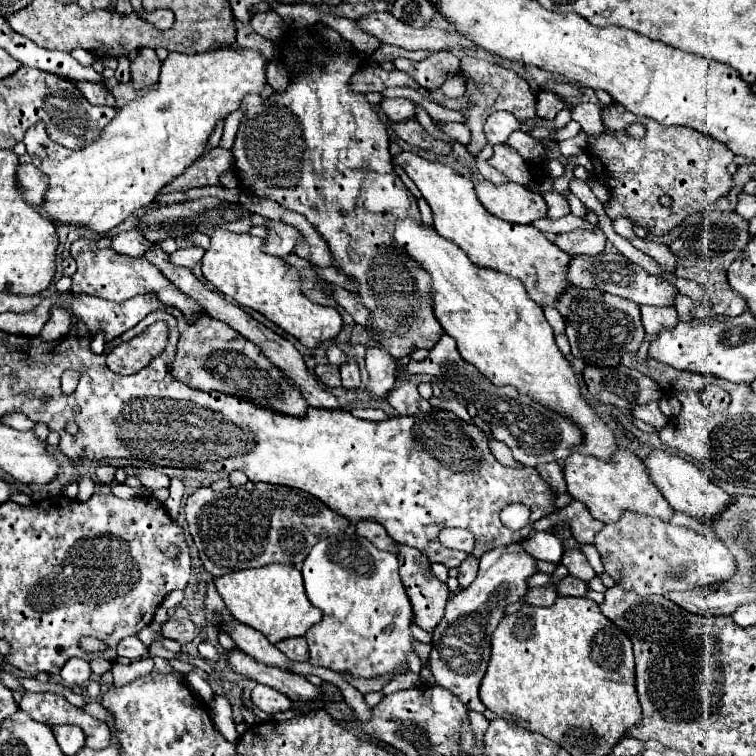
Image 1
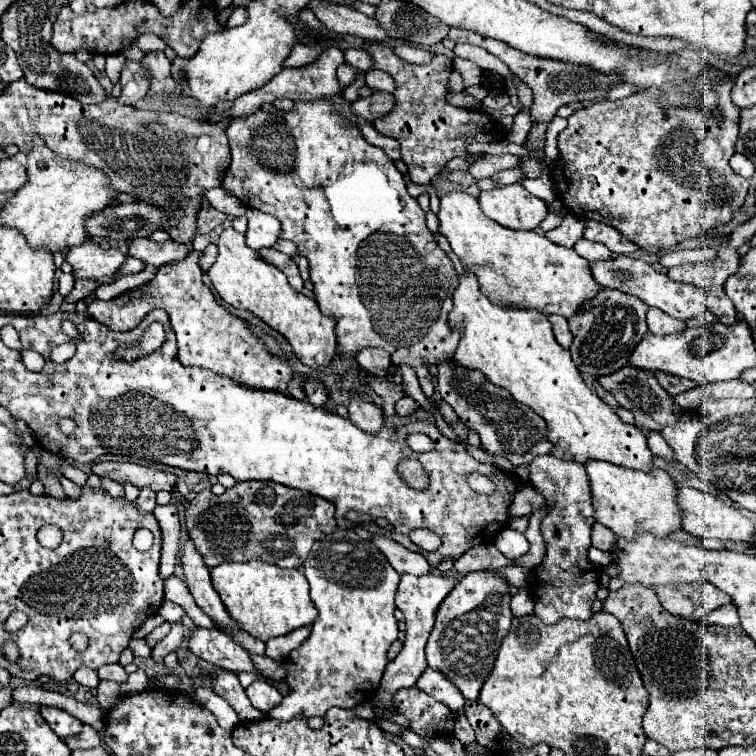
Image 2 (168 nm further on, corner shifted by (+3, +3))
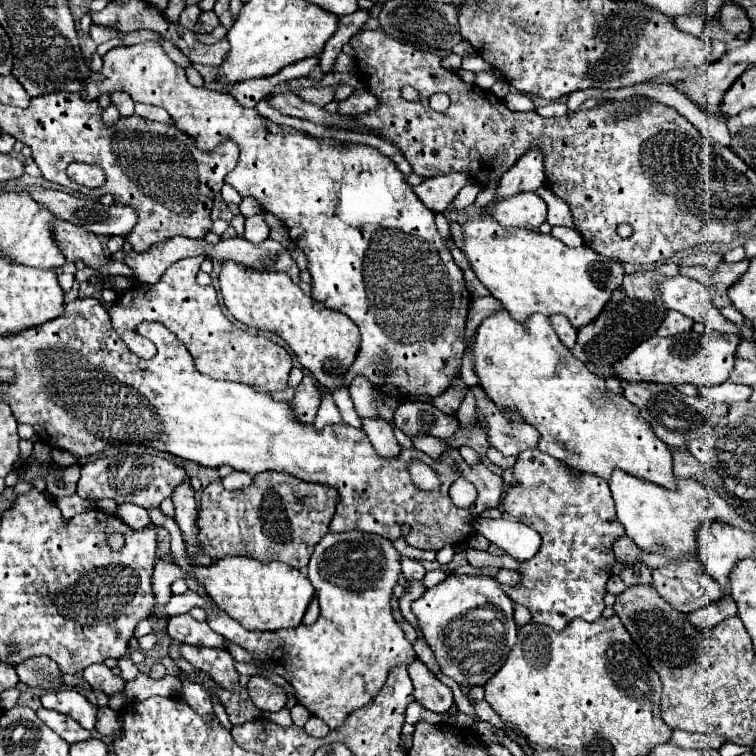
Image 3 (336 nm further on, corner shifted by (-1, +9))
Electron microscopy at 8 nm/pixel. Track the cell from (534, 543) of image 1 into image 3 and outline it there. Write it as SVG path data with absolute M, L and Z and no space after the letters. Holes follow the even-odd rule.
M477 518L473 530L521 562L533 558L541 546L539 534L517 520Z

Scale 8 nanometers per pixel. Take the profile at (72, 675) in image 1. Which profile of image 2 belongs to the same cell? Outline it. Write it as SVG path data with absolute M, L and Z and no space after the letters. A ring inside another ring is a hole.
M81 666L81 668L73 674L73 680L77 680L81 686L87 686L87 688L97 688L97 682L99 682L97 672L91 670L91 668L85 668L85 666Z

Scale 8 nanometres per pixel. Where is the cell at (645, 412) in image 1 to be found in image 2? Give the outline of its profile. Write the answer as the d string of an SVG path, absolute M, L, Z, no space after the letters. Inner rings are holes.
M647 432L647 444L649 444L649 448L651 448L653 454L657 454L657 456L661 456L665 460L673 460L675 458L673 452L671 452L671 448L663 440L661 432Z

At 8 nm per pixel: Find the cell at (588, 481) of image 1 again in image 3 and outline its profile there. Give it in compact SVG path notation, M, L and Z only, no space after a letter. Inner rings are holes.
M615 470L609 482L617 518L625 526L627 536L645 552L663 554L667 558L681 558L689 552L697 550L697 530L709 522L725 522L737 526L739 530L755 532L749 522L745 522L733 506L723 500L711 488L701 486L695 480L681 480L677 478L677 490L667 490L663 486L645 482L641 478L629 476L621 470Z

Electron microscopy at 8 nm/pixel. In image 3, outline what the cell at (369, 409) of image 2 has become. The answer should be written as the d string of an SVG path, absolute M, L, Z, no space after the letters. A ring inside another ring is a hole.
M365 418L363 420L363 430L367 432L373 448L377 450L379 456L383 458L393 458L401 452L401 446L393 434L393 426L385 420L375 420L375 418Z

